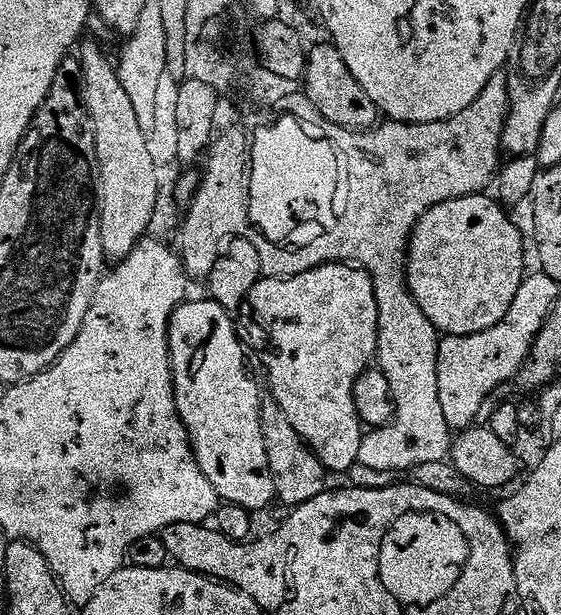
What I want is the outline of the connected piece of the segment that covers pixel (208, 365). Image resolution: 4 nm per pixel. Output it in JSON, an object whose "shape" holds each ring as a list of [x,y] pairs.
{"shape":[[[213,298],[200,299],[198,301],[188,301],[179,306],[174,311],[170,319],[170,369],[174,375],[174,397],[176,398],[176,410],[186,427],[186,433],[190,439],[192,450],[196,454],[196,462],[200,470],[204,470],[204,478],[212,482],[216,494],[227,504],[235,504],[241,508],[247,508],[252,514],[258,514],[261,508],[266,508],[270,503],[275,503],[276,493],[274,490],[274,479],[272,470],[268,462],[268,450],[264,442],[262,433],[262,397],[263,389],[258,389],[256,381],[250,377],[250,368],[246,365],[246,352],[242,349],[242,344],[238,341],[238,332],[234,329],[231,313],[227,312],[217,300]]]}

